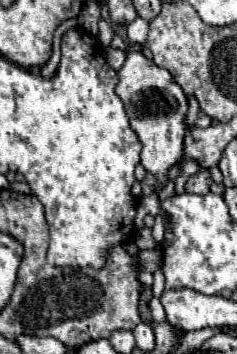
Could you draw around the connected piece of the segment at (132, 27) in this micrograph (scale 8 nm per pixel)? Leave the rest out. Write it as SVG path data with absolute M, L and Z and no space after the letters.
M136 18L134 22L130 22L126 26L126 34L130 38L130 42L138 42L138 44L144 44L146 36L148 36L148 22L142 20L142 18Z

